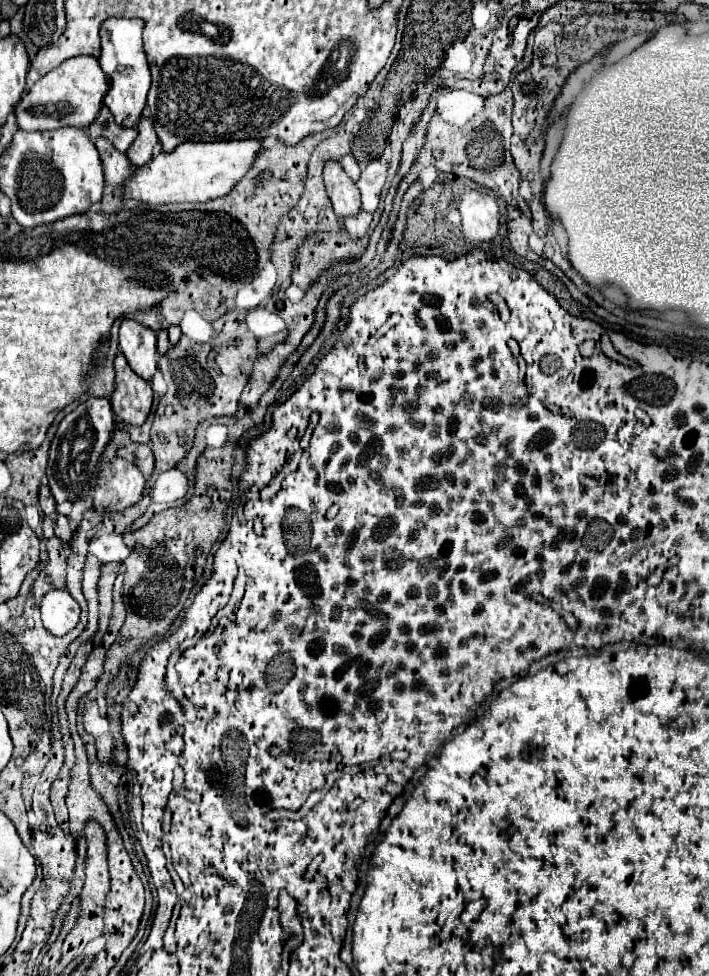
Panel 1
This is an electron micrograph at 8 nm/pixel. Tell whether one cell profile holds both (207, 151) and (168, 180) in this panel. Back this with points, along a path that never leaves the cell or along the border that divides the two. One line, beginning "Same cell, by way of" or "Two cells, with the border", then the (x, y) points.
Same cell, by way of (185, 166)

